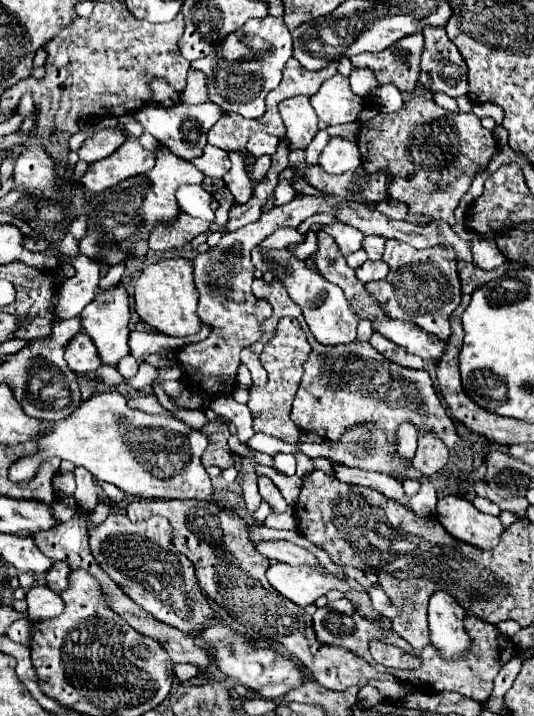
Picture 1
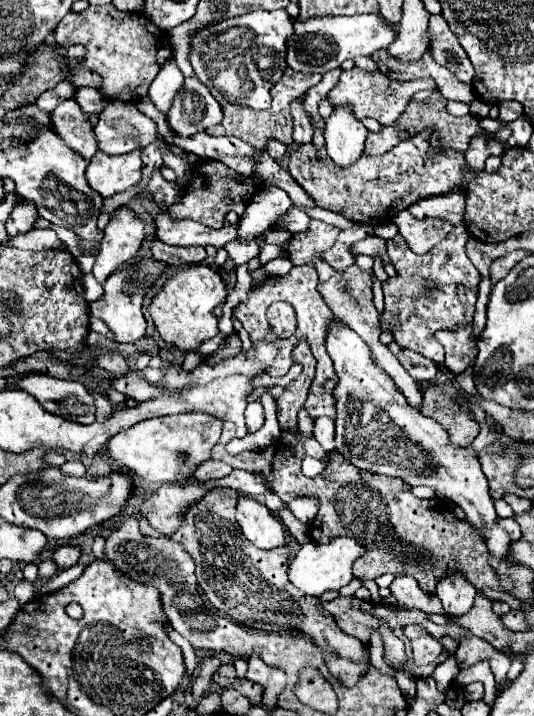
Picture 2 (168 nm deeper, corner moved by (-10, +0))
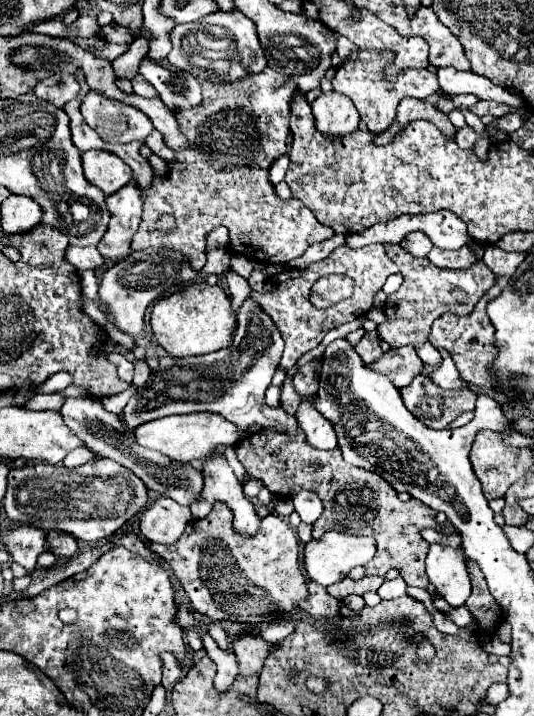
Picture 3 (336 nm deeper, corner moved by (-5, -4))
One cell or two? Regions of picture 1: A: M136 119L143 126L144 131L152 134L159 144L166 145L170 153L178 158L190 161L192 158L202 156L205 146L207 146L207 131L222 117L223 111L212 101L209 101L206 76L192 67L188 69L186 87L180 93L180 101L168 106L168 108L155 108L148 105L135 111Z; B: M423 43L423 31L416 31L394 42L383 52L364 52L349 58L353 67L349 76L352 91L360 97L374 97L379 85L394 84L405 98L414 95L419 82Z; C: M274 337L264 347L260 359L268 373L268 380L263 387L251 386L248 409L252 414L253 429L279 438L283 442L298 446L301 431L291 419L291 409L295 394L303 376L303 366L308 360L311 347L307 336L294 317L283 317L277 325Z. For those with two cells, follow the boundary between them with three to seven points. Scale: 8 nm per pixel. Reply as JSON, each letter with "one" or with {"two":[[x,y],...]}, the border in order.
{"A":{"two":[[180,101],[191,104],[208,101]]},"B":{"two":[[353,67],[367,67],[379,84]]},"C":"one"}

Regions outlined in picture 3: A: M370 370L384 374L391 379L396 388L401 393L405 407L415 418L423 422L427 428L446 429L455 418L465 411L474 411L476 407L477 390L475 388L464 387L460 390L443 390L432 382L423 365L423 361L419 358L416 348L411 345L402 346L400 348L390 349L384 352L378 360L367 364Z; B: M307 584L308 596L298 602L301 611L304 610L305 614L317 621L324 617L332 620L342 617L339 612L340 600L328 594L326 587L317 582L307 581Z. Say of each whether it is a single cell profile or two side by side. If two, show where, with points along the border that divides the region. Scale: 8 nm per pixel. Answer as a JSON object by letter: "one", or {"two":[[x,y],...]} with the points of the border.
{"A":{"two":[[424,373],[419,373],[409,383],[399,389]]},"B":"one"}

